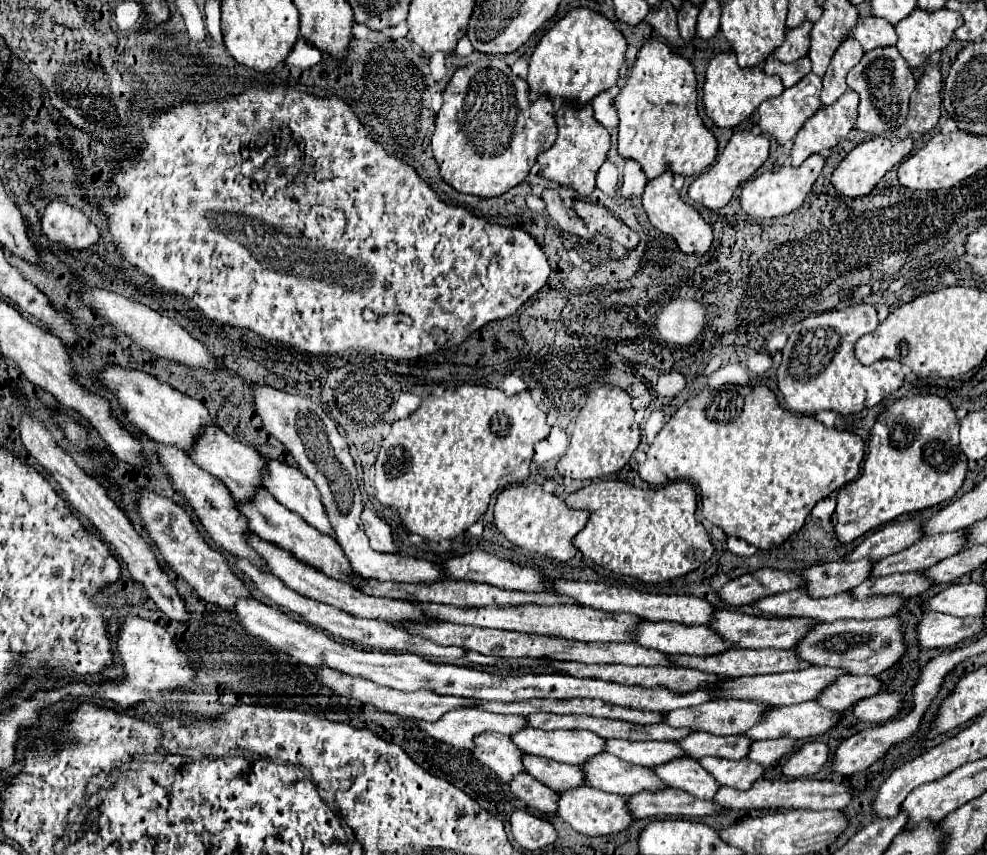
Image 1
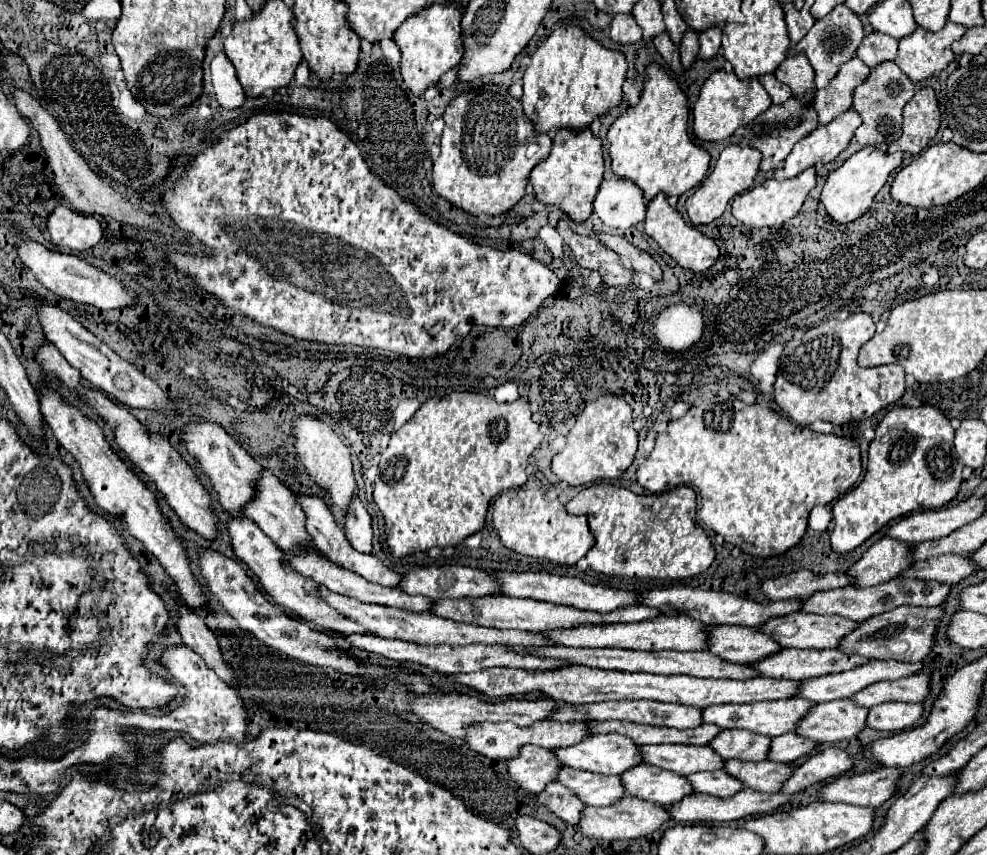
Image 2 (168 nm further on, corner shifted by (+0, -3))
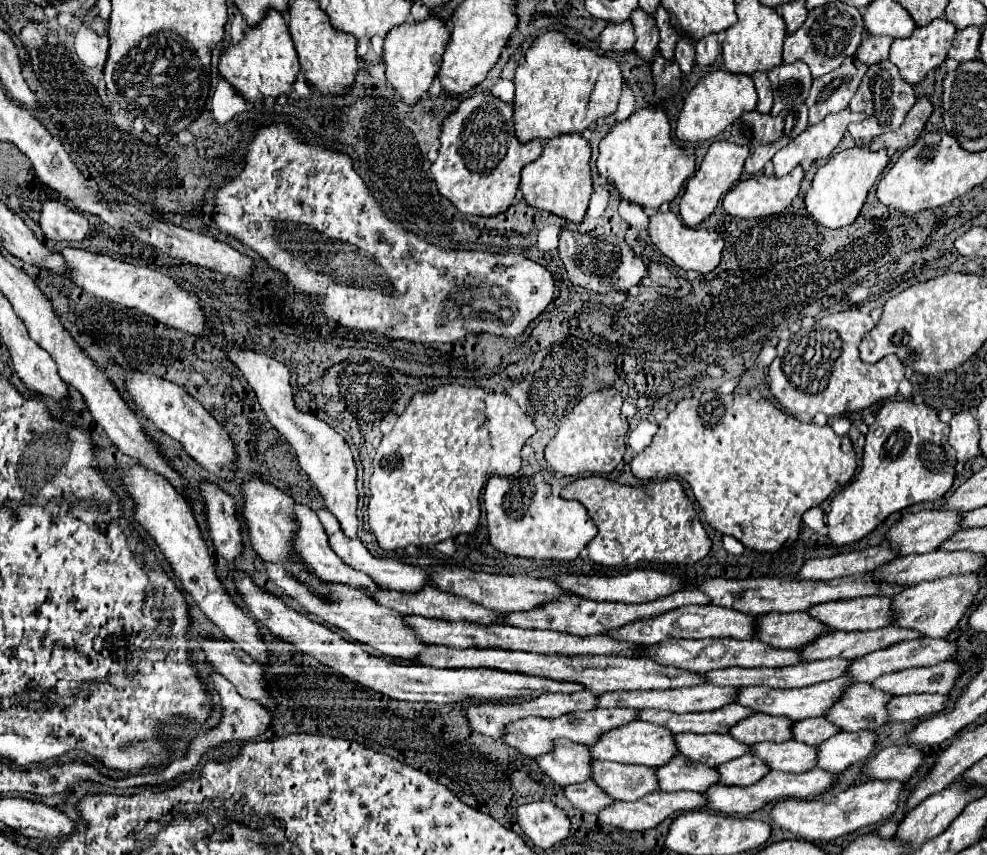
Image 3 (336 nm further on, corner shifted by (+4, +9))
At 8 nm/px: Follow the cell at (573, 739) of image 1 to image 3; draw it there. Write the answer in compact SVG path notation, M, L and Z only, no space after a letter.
M634 720L632 724L626 724L624 728L616 728L608 732L608 736L600 740L600 744L592 746L592 754L598 760L610 760L610 762L622 762L622 764L644 764L644 766L660 768L678 754L678 748L674 742L674 734L668 728L662 728L652 722Z

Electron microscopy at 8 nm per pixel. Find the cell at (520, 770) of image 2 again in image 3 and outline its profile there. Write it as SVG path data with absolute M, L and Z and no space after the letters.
M558 740L554 752L536 758L538 766L560 786L586 782L592 778L592 752L584 744Z

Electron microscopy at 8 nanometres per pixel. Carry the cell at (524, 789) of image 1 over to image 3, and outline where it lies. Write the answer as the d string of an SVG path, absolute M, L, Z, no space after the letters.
M594 780L566 786L564 794L572 802L572 806L576 806L582 812L590 812L590 814L598 814L602 808L614 804L614 798L606 794L598 784L594 784Z

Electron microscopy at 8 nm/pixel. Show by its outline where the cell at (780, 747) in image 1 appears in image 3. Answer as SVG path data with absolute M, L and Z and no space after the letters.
M824 716L794 722L794 740L800 740L800 742L806 742L812 746L820 746L824 740L828 740L830 736L834 736L838 732L840 732L840 728L836 724L832 724L830 720L826 720Z

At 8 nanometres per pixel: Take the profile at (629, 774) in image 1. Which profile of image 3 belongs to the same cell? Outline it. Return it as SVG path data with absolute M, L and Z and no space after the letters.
M680 754L674 760L670 760L670 764L664 764L664 768L656 768L656 776L660 780L660 790L664 792L706 792L710 786L720 782L720 774L716 768L696 764Z

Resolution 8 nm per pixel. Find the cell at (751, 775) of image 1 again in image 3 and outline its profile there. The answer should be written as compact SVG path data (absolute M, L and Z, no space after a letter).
M798 740L788 742L760 742L752 746L754 754L758 754L772 770L780 772L808 772L818 762L818 750Z

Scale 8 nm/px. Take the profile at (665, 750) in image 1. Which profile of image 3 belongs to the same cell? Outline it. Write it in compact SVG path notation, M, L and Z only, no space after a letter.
M676 734L676 744L682 756L708 766L720 766L752 752L752 746L728 734Z

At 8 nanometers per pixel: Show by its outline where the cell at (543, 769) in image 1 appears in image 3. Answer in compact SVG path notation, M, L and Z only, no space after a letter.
M594 760L594 782L600 784L614 800L634 802L658 790L656 768L628 766L616 762Z

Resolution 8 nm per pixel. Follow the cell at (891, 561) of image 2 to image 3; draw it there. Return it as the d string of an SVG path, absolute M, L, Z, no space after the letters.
M920 510L916 514L904 516L888 532L892 548L900 550L900 556L922 554L936 550L942 542L950 540L956 530L962 530L962 512L936 512Z

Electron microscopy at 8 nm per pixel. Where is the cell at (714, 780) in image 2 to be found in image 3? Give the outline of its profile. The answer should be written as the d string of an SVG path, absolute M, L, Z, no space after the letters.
M754 754L742 756L740 760L732 760L726 762L718 768L720 776L722 776L722 784L728 786L750 786L756 784L760 778L764 778L770 772L770 766L760 760Z

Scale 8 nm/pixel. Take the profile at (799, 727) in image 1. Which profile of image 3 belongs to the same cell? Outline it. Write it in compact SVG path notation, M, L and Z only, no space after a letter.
M856 682L844 692L844 698L832 706L826 718L842 730L876 730L890 722L886 710L890 700L892 694L880 692L872 684Z

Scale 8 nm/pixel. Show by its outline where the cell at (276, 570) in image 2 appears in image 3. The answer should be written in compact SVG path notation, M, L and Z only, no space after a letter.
M266 564L266 570L268 570L268 576L290 598L298 600L306 608L308 614L314 614L314 616L322 618L326 624L348 632L352 640L358 640L368 646L380 646L380 648L382 648L382 644L392 644L392 646L384 648L384 652L382 652L384 656L402 658L402 660L418 660L418 656L426 648L426 644L404 622L404 616L400 612L396 612L392 608L384 608L376 600L368 600L368 596L360 596L360 592L352 592L352 588L344 588L344 584L328 584L328 588L332 588L332 600L316 600L316 596L312 596L298 580L292 580L292 576L284 574L284 568L280 568L278 564Z

